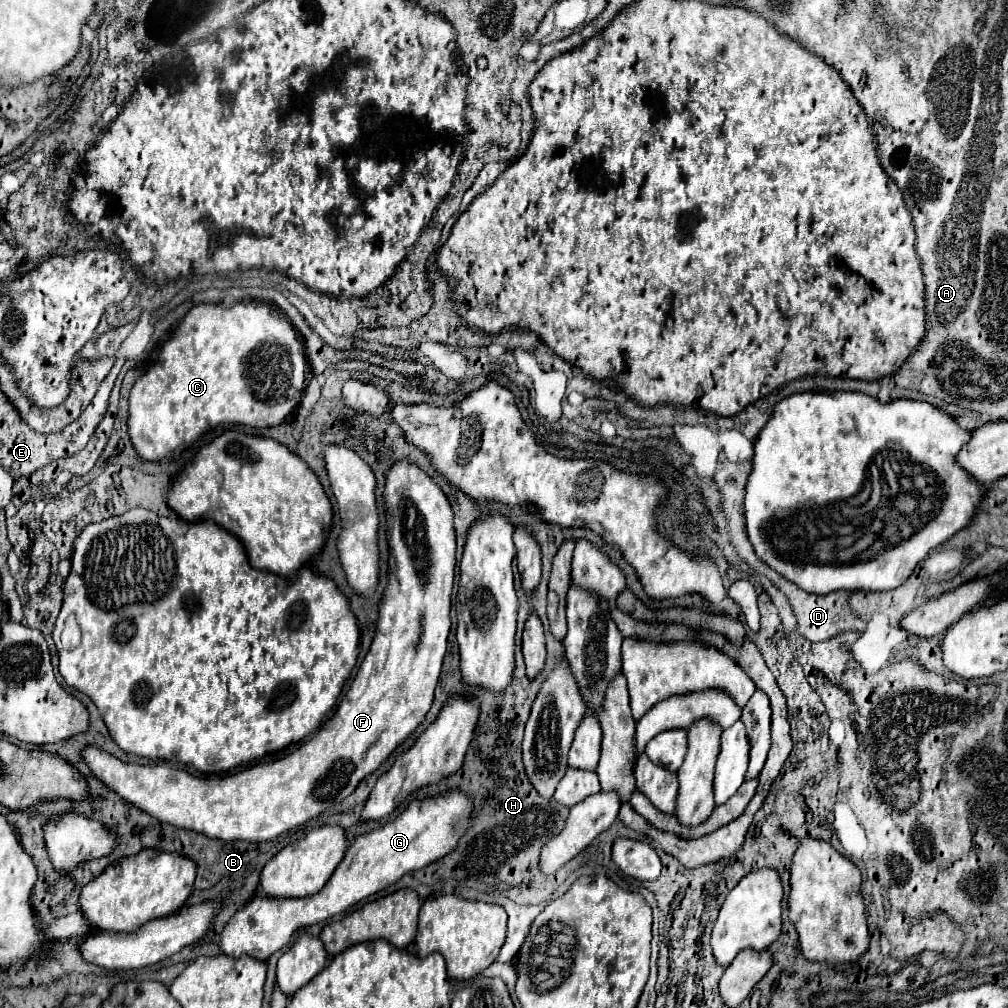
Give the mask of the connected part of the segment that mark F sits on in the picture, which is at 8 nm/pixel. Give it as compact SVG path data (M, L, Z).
M397 462L385 474L383 490L385 514L387 514L387 544L389 544L389 574L387 588L377 606L375 636L371 648L351 682L351 688L339 702L333 716L315 732L307 742L303 742L295 752L285 758L265 762L259 766L245 768L237 774L225 778L197 778L179 768L169 766L137 766L125 764L115 756L101 752L99 748L87 746L83 758L93 770L93 774L113 792L117 792L127 802L145 810L161 822L169 822L179 828L195 830L219 840L247 840L247 842L269 842L277 836L305 824L307 820L319 816L323 810L343 802L357 784L371 772L375 772L381 762L423 722L427 710L433 702L433 690L439 680L441 662L447 650L447 634L451 628L451 590L453 590L453 570L455 570L455 530L453 512L447 496L433 482L425 470L413 466L411 462Z

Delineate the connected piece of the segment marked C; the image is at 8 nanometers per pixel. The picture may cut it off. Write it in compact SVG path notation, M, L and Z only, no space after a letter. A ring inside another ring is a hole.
M243 302L229 308L223 308L221 304L197 304L161 346L157 364L131 388L127 426L133 448L143 460L165 460L179 454L203 432L219 424L243 424L255 428L281 424L301 400L305 368L303 340L281 310L275 312L269 304Z

